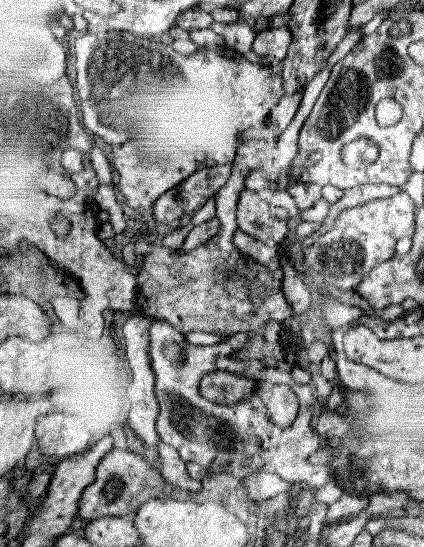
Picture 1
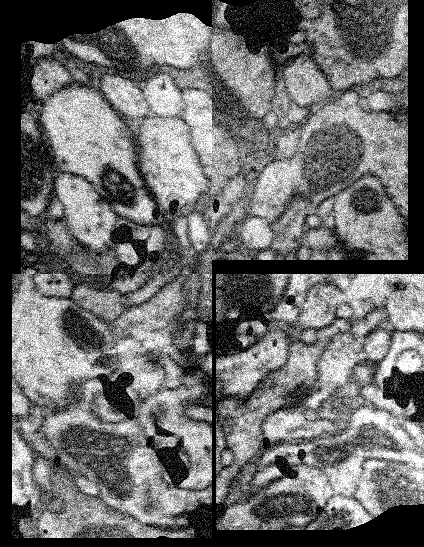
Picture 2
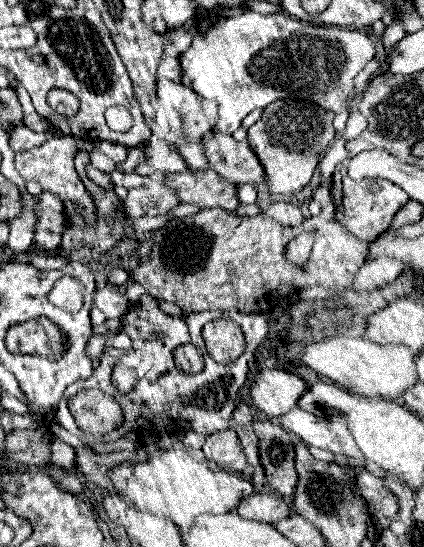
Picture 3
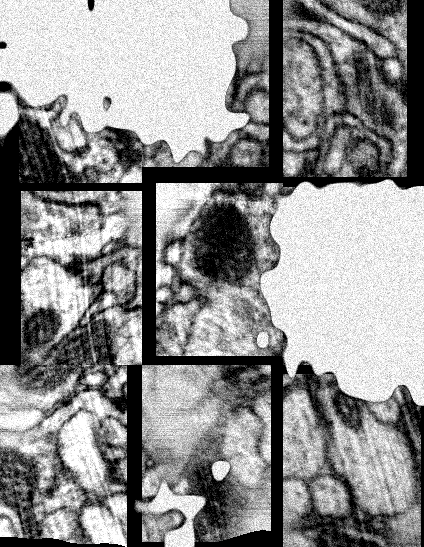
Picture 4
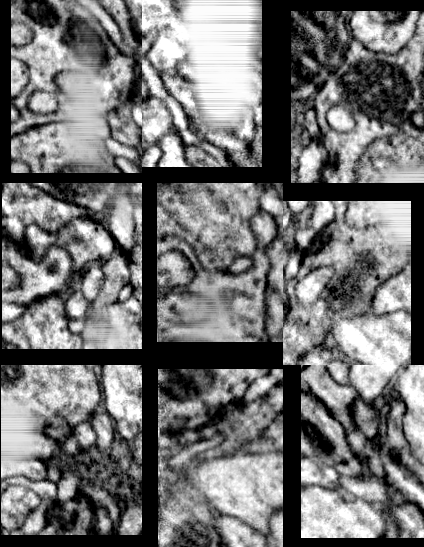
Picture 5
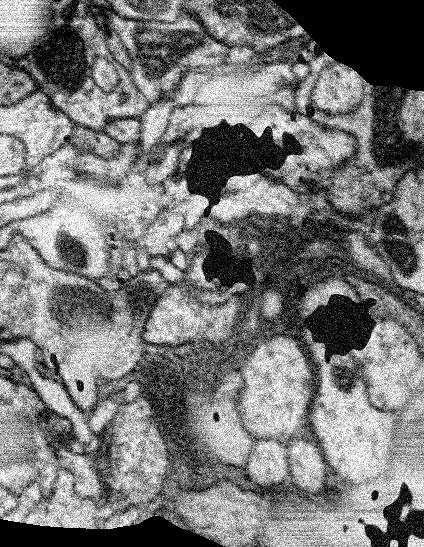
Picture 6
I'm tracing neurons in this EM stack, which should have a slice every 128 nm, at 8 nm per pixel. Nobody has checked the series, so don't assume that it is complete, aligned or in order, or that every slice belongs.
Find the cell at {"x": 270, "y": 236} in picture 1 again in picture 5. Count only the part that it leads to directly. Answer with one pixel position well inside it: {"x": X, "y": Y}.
{"x": 152, "y": 120}

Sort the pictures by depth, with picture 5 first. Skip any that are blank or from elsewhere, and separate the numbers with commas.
5, 1, 3, 4, 2, 6

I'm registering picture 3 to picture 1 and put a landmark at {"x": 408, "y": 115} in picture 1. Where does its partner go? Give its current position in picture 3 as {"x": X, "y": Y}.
{"x": 21, "y": 63}

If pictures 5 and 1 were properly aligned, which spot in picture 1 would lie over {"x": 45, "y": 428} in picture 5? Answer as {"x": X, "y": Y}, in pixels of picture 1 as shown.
{"x": 367, "y": 494}

